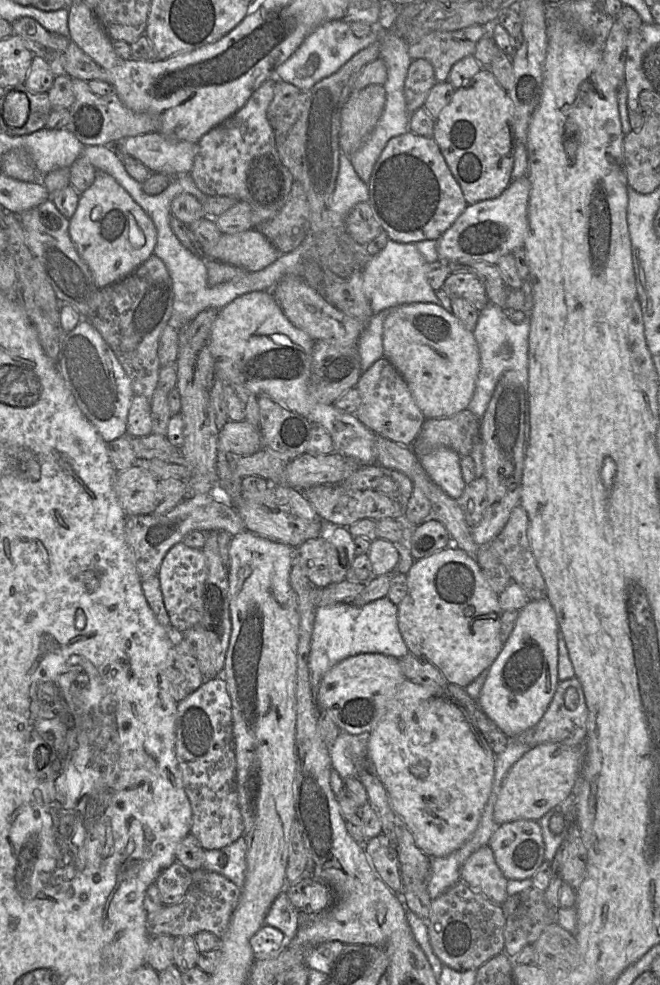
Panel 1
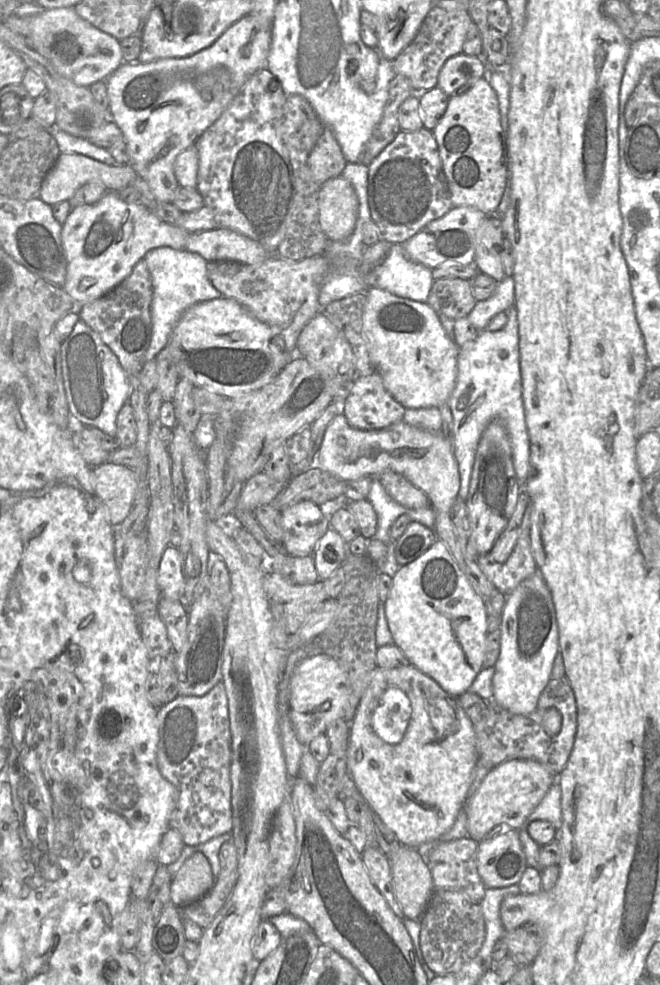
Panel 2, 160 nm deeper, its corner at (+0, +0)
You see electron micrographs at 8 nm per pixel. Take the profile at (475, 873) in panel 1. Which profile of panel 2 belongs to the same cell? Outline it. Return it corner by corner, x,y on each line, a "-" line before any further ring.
463,837
439,843
428,855
426,861
431,871
435,890
458,891
473,903
480,903
485,896
486,887
478,873
477,852
479,842

